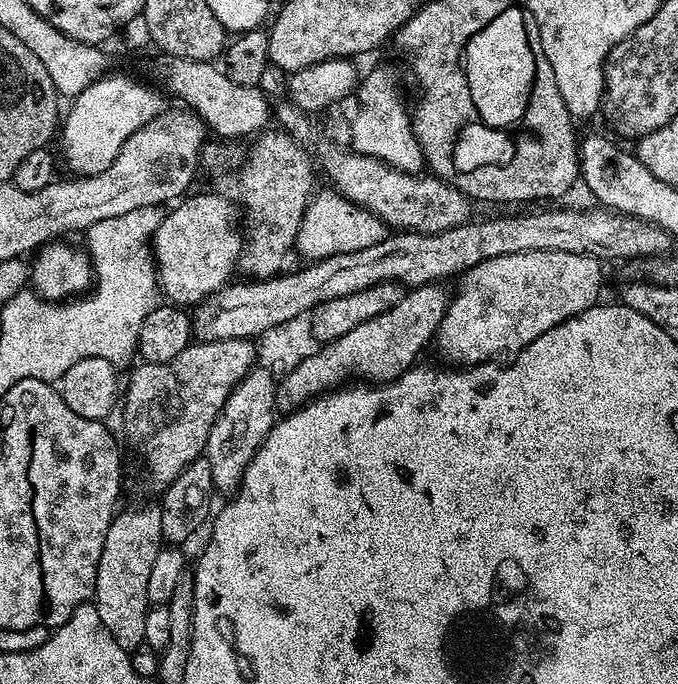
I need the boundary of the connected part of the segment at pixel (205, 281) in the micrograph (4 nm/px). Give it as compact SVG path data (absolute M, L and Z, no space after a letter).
M200 192L197 196L191 196L181 199L173 207L177 208L165 215L151 242L161 293L177 306L195 306L229 283L234 276L232 271L234 273L237 271L245 241L245 237L242 235L241 221L240 224L236 221L238 208L235 203L232 205L226 197L219 196L216 192Z

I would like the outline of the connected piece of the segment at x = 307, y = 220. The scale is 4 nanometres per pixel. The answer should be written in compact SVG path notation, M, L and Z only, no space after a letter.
M335 190L317 191L304 210L304 217L296 235L297 253L305 256L305 261L315 262L330 255L362 250L374 246L386 237L386 225L375 213L370 212L363 204L356 204Z

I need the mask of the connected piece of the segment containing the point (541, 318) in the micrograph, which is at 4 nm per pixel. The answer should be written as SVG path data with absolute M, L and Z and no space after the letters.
M530 250L522 254L502 254L486 262L478 262L459 277L456 292L449 299L444 321L440 323L440 352L456 366L471 366L495 361L495 356L515 358L534 338L542 338L546 330L554 330L563 320L582 314L601 299L600 283L604 280L601 261L586 254L566 254L566 250Z

